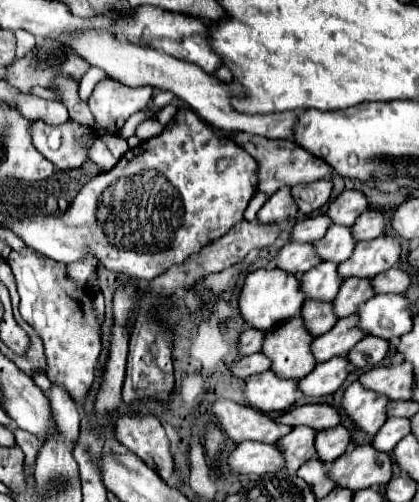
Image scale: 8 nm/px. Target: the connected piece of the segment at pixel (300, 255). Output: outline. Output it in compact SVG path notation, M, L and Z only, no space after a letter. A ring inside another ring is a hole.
M289 242L285 244L277 256L275 256L275 266L289 272L289 274L303 274L309 268L317 266L321 260L313 248L313 244L299 244L299 242Z

